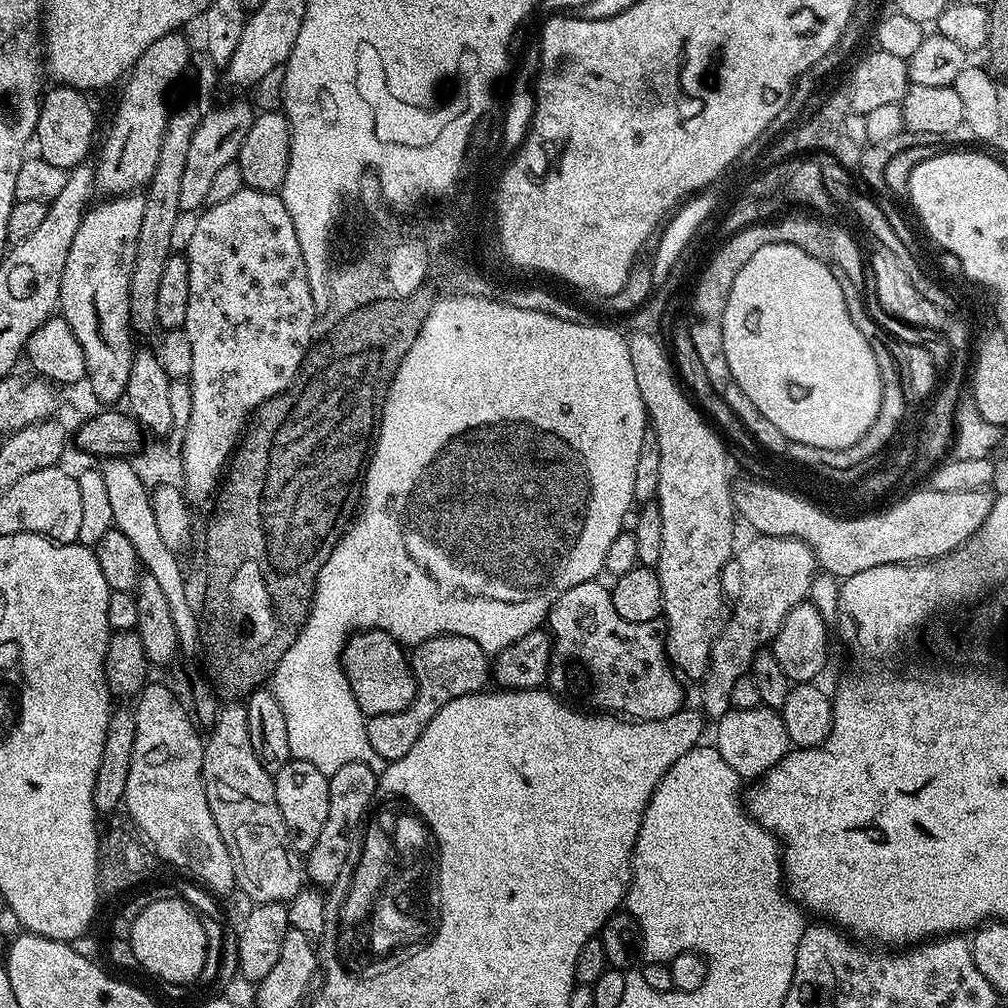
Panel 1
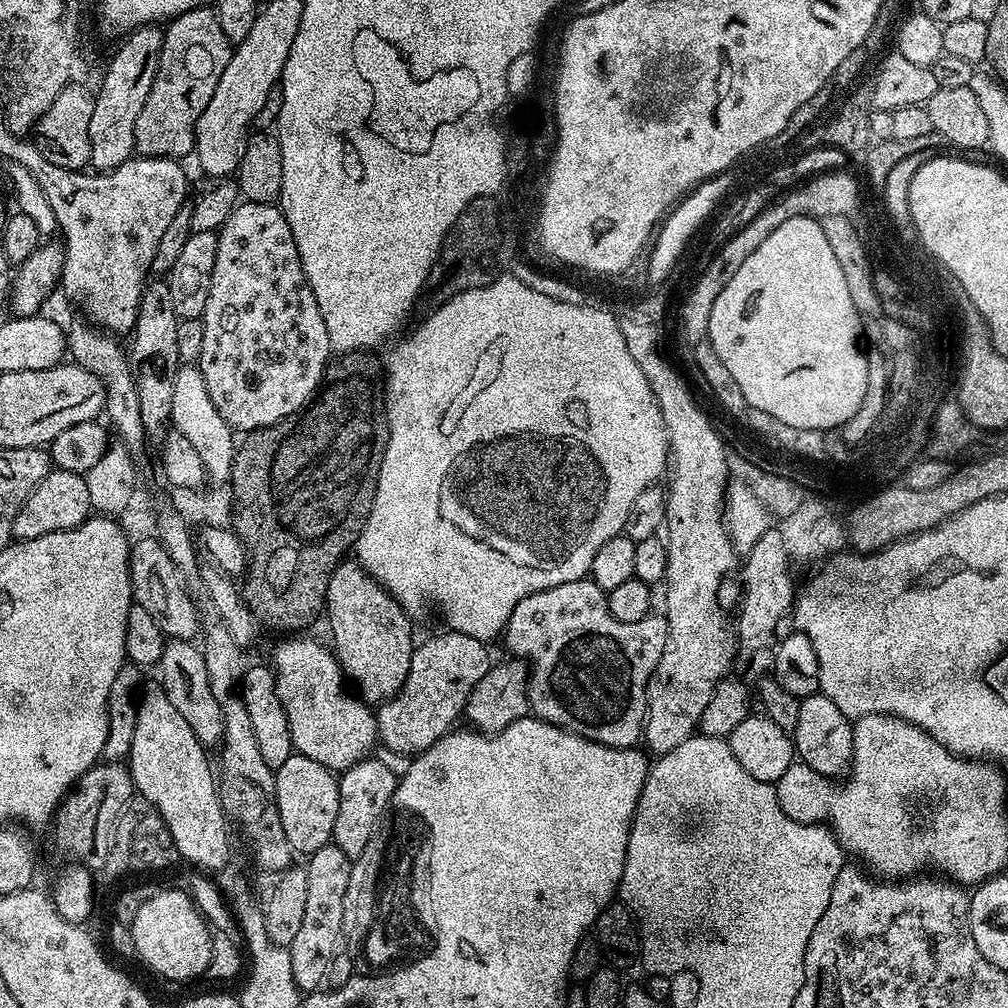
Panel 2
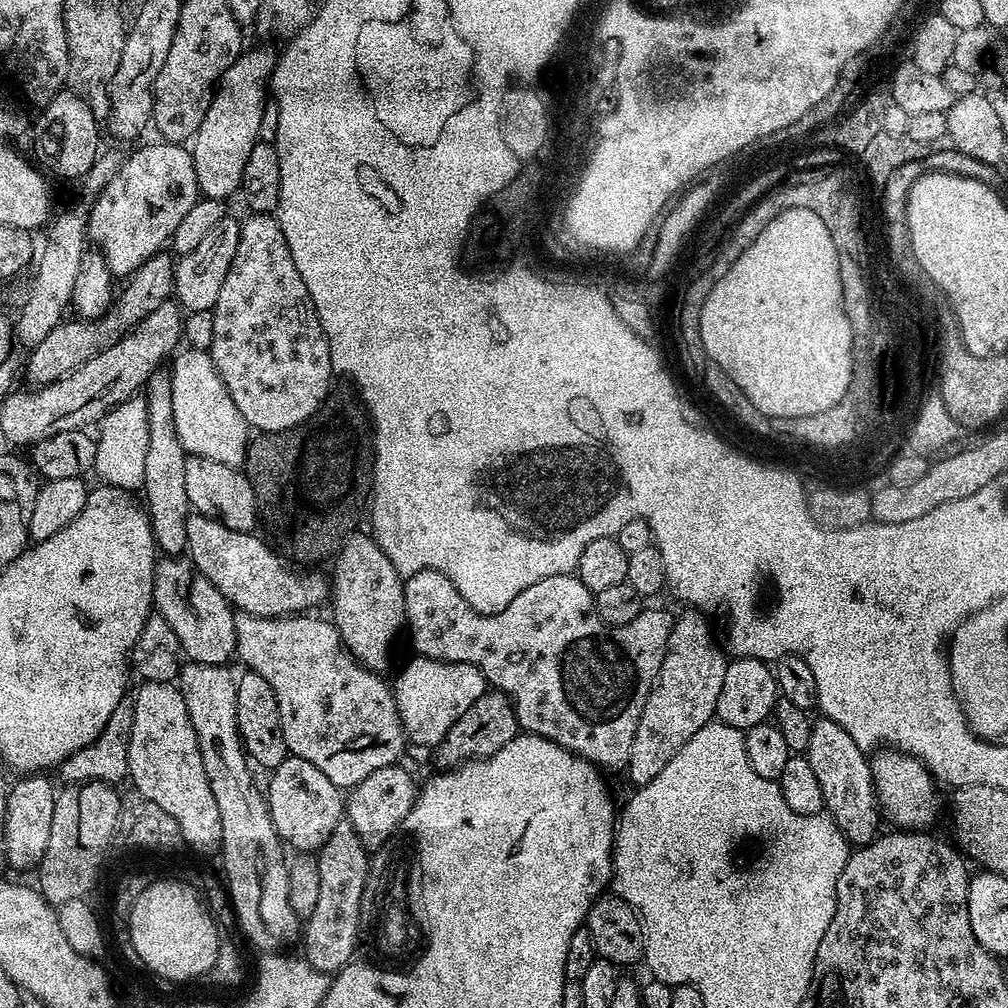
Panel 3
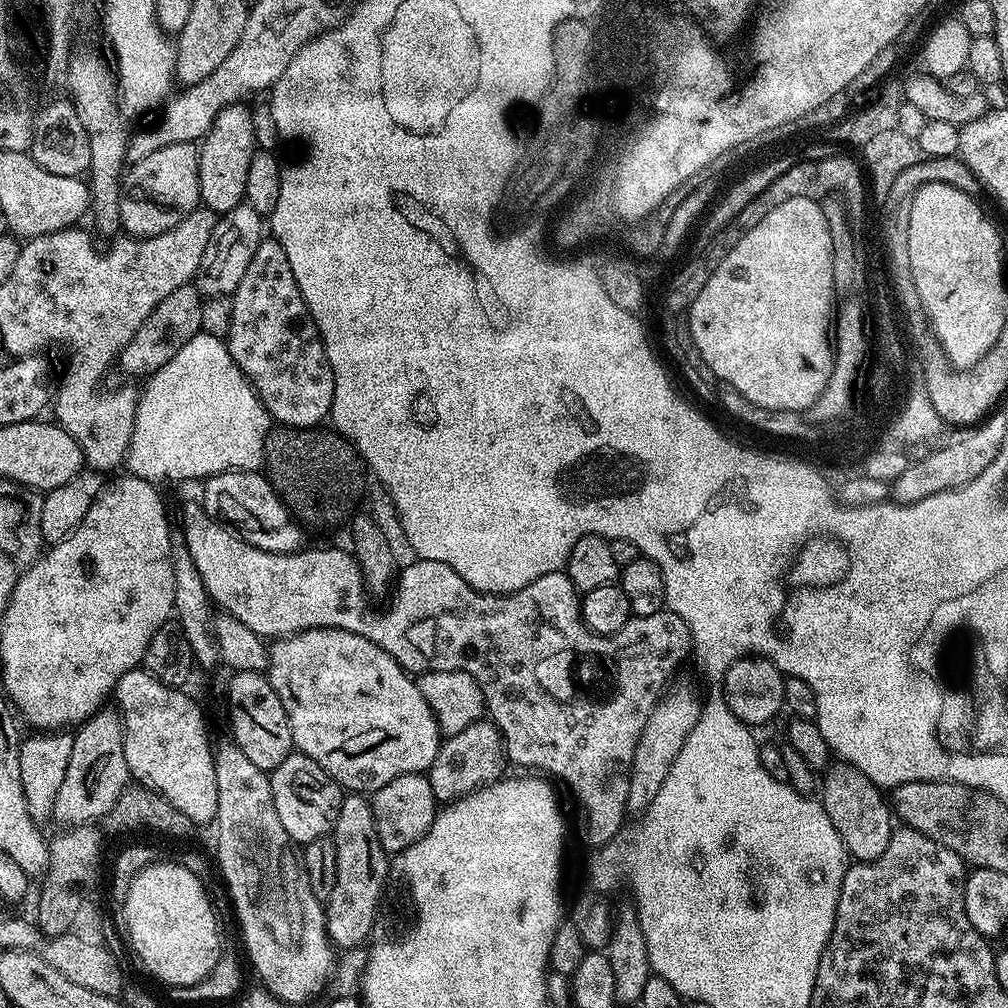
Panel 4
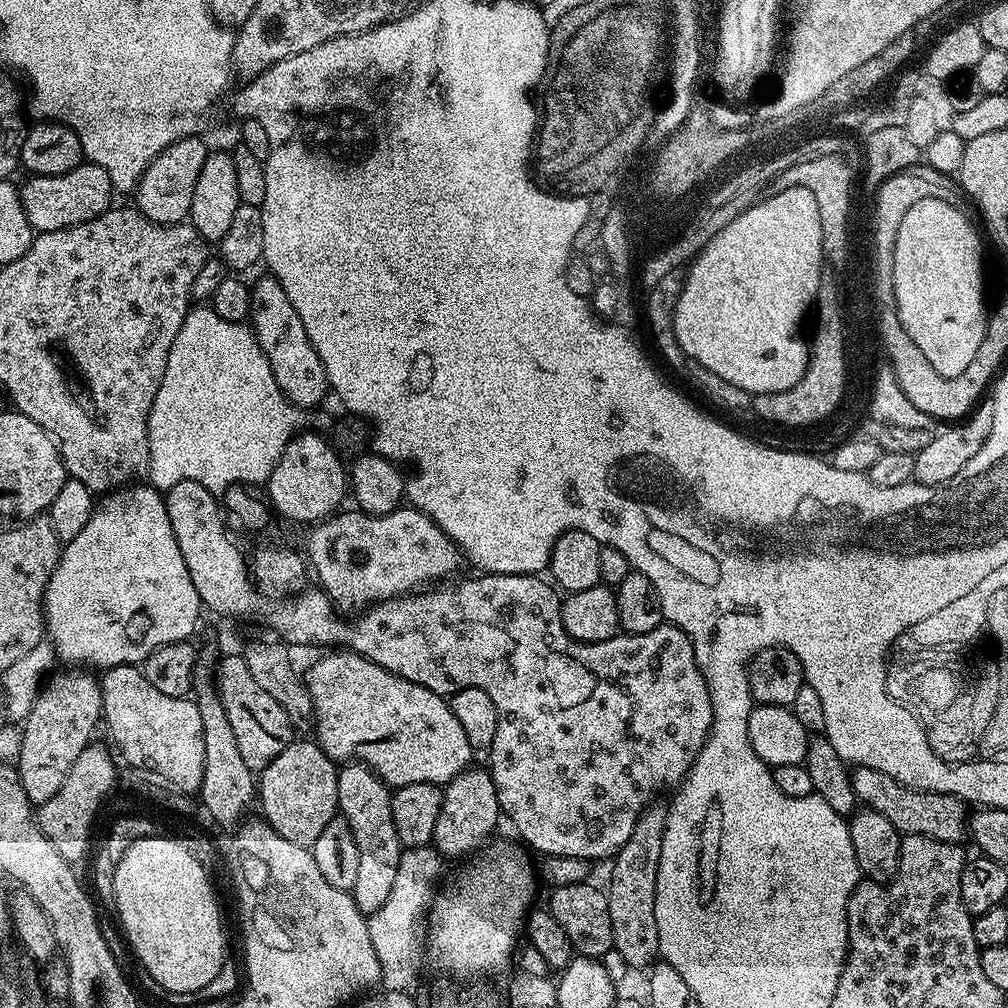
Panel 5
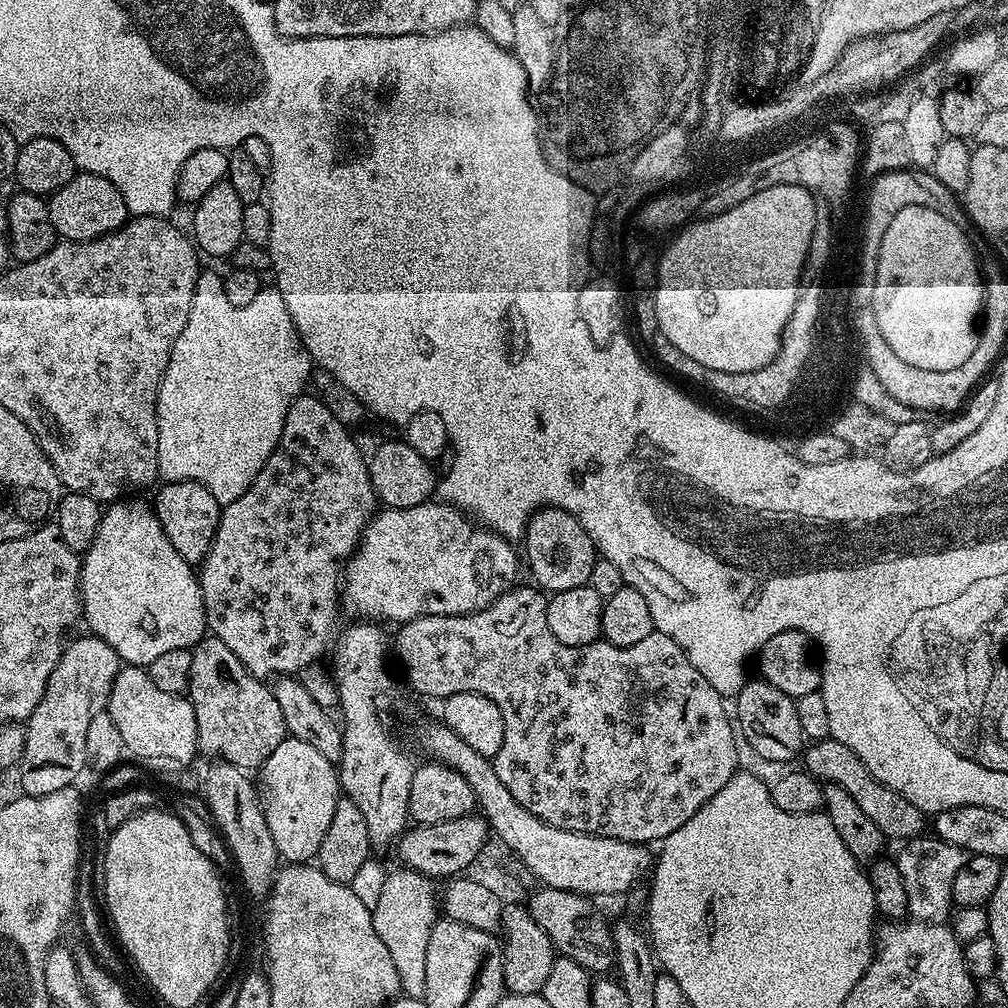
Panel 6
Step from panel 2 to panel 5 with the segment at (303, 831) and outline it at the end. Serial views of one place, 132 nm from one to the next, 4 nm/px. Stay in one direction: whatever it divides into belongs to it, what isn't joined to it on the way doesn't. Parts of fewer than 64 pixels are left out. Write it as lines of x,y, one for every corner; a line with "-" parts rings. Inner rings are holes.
308,738
297,739
290,746
286,746
286,750
282,750
282,754
278,754
278,758
274,758
274,762
270,762
270,766
266,766
258,776
258,808
262,811
263,819
268,821
268,825
274,830
278,830
278,834
282,834
282,838
286,838
286,842
294,842
295,844
303,844
310,846
318,838
318,834
322,834
322,830
326,827
326,822
330,822
330,818
338,815
336,803
338,802
338,782
336,774
337,765
322,751
319,744

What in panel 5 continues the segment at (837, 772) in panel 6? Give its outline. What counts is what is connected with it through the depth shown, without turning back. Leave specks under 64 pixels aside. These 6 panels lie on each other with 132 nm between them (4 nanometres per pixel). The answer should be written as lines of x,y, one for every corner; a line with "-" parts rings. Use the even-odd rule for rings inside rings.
856,766
851,769
850,775
857,801
863,807
872,808
882,814
882,818
888,819
890,826
897,828
904,836
929,836
938,842
951,844
960,844
963,836
965,839
966,825
970,819
965,801
956,796
908,788
890,778
890,774
882,774
882,770

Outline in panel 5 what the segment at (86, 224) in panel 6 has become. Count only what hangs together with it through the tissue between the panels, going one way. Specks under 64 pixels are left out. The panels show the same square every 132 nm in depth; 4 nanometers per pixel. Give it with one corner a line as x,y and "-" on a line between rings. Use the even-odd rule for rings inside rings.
82,162
64,176
27,177
25,184
19,185
20,201
26,210
26,218
37,233
53,232
63,228
72,228
81,222
90,222
113,207
114,189
110,174
102,166

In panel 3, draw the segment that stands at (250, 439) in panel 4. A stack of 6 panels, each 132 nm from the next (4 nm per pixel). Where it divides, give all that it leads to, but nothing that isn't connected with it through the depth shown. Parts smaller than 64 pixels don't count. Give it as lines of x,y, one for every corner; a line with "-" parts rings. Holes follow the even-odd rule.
188,348
181,351
171,364
174,422
185,453
240,468
248,454
250,429
242,414
238,414
238,406
234,406
234,400
230,398
211,355
-
140,398
124,400
99,421
100,436
96,440
95,475
100,475
109,488
123,488
135,493
144,487
146,446
148,445
148,415

